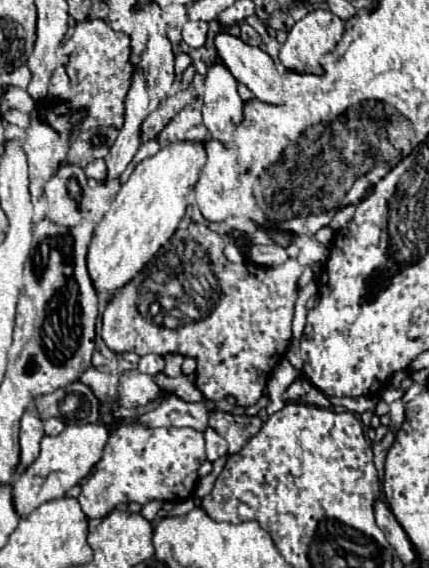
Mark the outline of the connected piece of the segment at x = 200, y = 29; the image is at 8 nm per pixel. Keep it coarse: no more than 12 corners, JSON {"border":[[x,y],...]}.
{"border":[[186,22],[182,40],[190,48],[206,42],[206,22]]}

